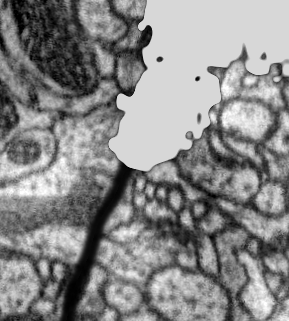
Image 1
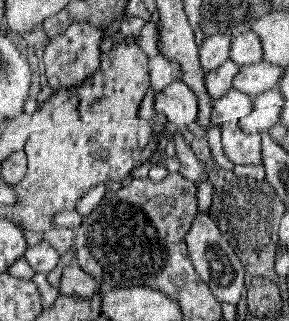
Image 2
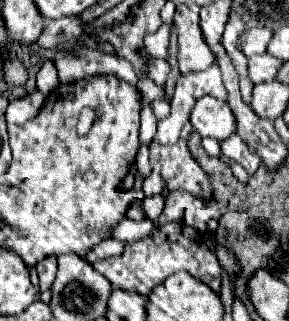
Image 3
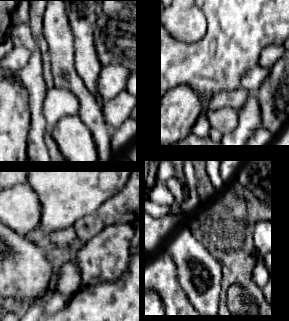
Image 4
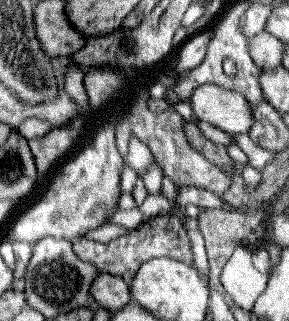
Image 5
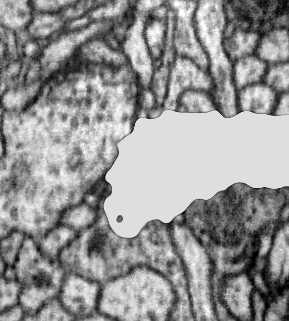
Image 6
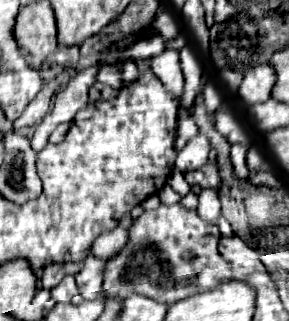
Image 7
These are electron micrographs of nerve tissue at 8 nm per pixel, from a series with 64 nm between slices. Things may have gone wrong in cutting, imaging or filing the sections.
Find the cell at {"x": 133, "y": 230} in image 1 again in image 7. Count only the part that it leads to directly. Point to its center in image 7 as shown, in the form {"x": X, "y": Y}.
{"x": 90, "y": 279}

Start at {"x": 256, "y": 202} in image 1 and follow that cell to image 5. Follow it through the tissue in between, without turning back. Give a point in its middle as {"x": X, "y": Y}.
{"x": 252, "y": 177}

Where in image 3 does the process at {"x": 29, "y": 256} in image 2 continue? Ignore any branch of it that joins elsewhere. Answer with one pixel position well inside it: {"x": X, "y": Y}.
{"x": 79, "y": 296}

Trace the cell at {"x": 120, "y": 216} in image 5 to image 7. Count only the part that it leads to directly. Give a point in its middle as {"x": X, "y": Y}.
{"x": 108, "y": 246}

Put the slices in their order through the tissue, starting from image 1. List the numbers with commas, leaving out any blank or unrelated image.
1, 5, 3, 6, 7, 4, 2

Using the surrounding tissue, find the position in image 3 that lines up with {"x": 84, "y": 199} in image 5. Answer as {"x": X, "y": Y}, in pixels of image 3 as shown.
{"x": 105, "y": 214}

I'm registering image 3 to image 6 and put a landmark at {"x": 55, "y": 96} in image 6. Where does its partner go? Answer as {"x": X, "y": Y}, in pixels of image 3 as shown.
{"x": 62, "y": 107}

